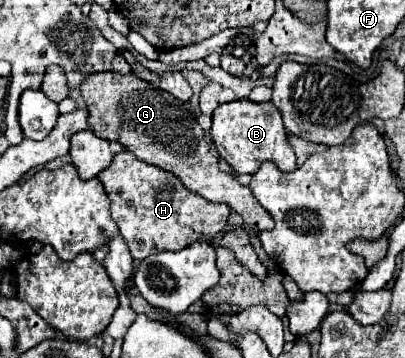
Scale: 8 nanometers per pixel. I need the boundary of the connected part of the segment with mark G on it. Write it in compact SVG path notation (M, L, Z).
M92 73L82 81L80 89L88 107L88 125L98 137L118 141L134 157L174 173L190 191L208 201L228 203L232 211L244 217L244 223L252 231L274 229L274 219L262 209L262 205L258 205L258 201L254 201L250 189L240 185L234 175L218 169L218 159L208 151L210 145L204 137L204 129L182 101L134 73Z

